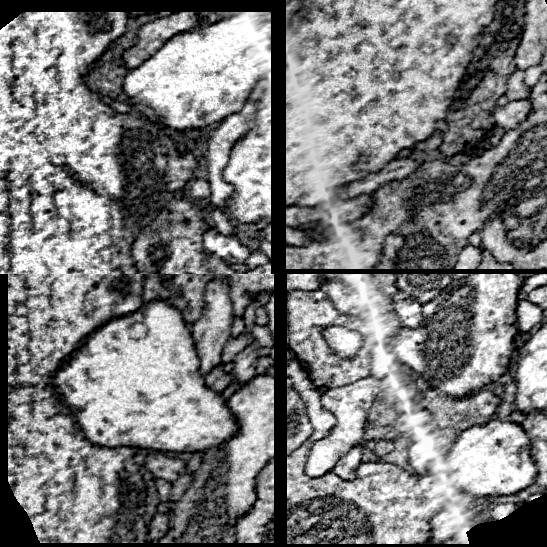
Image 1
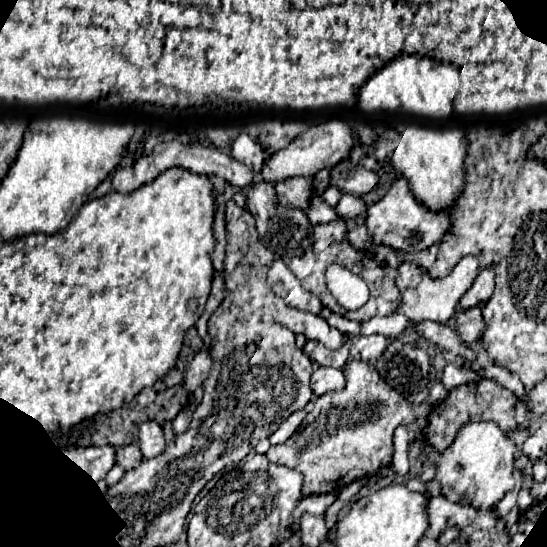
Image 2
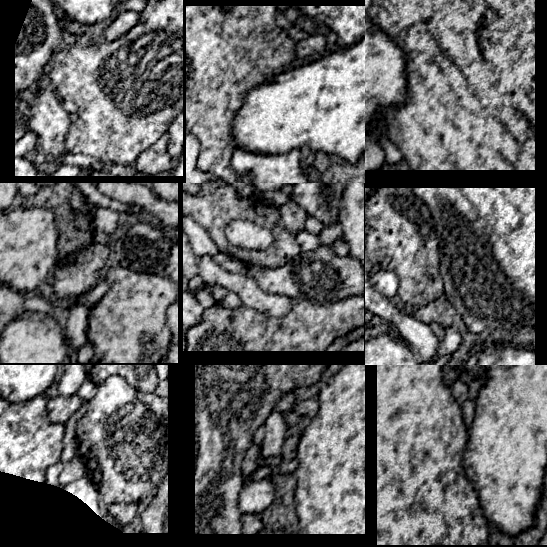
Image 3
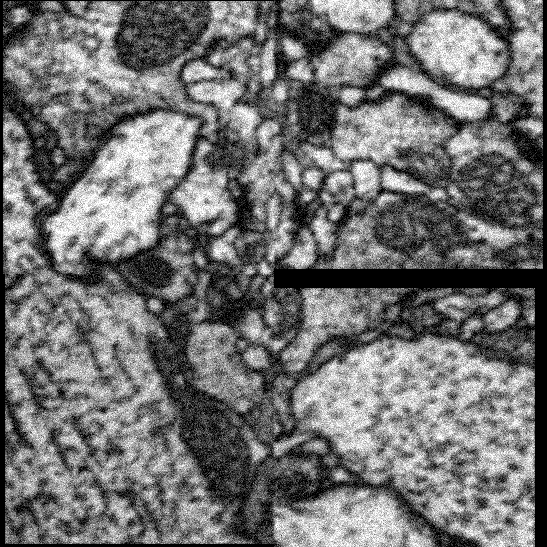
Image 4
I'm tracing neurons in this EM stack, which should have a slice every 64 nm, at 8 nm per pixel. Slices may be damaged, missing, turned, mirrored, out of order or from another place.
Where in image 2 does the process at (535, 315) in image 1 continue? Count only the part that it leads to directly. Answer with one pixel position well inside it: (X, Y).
(316, 504)

